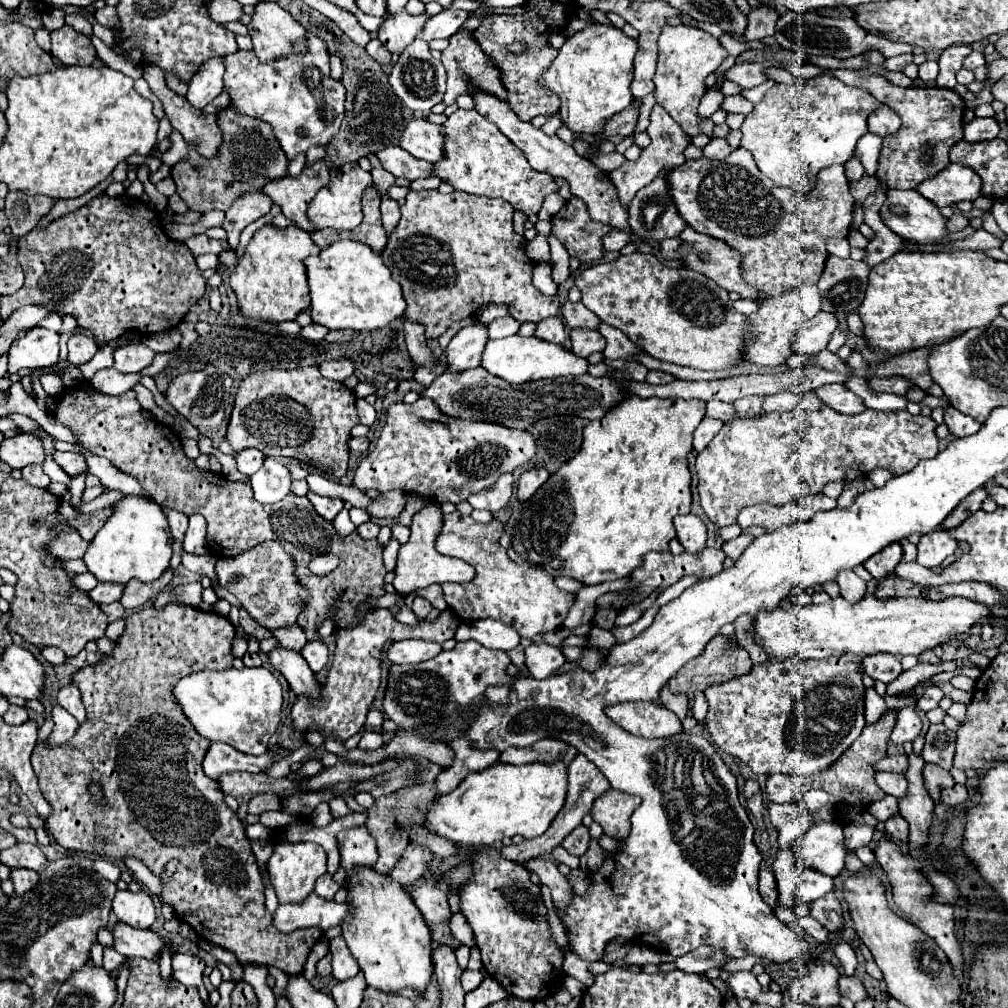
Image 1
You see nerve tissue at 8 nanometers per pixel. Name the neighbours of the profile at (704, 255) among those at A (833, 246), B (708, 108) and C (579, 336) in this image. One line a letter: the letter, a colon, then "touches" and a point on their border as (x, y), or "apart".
A: apart
B: apart
C: apart

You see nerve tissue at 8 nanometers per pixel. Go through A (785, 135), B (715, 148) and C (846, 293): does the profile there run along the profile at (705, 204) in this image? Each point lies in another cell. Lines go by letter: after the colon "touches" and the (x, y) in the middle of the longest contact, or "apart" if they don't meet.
A: touches (786, 186)
B: touches (718, 159)
C: touches (823, 269)

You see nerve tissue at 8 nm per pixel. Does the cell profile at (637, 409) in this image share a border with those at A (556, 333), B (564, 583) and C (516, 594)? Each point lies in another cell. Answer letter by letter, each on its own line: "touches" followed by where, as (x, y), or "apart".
A: apart
B: touches (572, 578)
C: touches (521, 563)

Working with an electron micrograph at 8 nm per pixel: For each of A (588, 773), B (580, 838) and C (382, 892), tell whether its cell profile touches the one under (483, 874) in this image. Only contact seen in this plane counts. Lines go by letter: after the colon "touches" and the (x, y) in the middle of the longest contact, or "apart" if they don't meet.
A: touches (508, 858)
B: apart
C: apart

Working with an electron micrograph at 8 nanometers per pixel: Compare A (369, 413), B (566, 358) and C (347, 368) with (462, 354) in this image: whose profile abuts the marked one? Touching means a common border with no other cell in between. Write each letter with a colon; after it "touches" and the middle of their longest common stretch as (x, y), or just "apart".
A: apart
B: touches (483, 352)
C: apart

